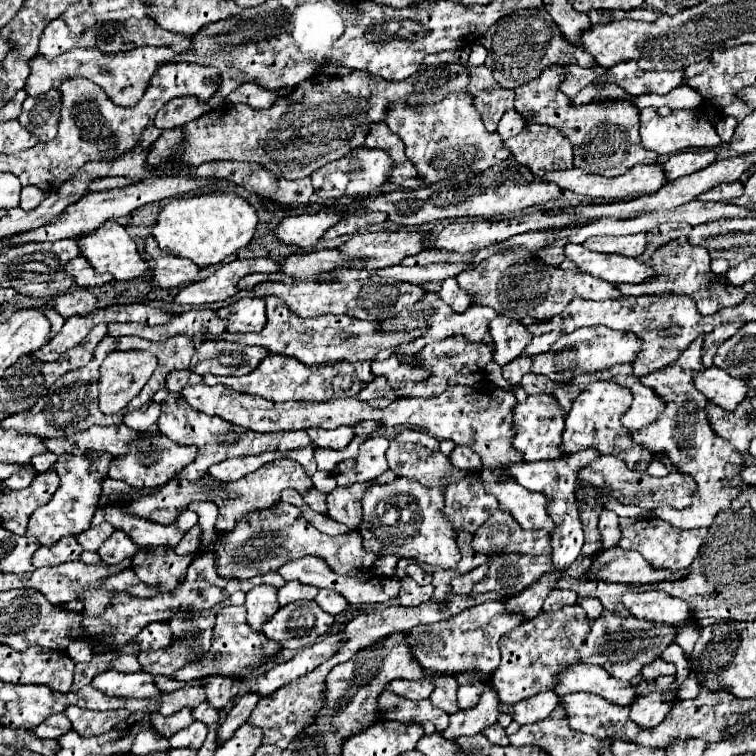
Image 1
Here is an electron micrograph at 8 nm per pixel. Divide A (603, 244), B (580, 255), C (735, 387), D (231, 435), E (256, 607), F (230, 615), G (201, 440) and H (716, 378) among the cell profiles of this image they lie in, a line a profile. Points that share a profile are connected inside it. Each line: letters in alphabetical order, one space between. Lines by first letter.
A
B
C H
D G
E
F

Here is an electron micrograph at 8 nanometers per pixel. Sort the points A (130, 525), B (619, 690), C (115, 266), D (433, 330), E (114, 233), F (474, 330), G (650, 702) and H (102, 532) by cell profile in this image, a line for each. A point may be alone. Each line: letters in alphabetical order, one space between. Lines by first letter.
A
B
C E
D F
G
H

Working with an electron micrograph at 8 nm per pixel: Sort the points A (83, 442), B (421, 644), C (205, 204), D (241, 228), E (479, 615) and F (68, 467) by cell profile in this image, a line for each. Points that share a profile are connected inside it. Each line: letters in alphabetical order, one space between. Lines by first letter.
A
B E
C D
F

